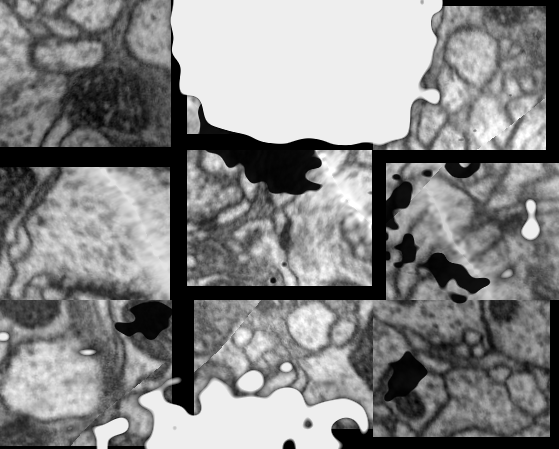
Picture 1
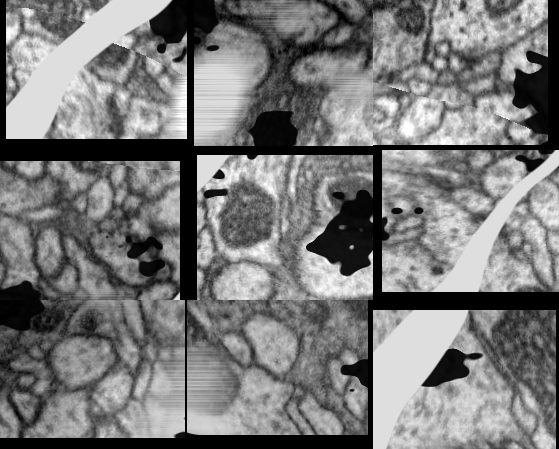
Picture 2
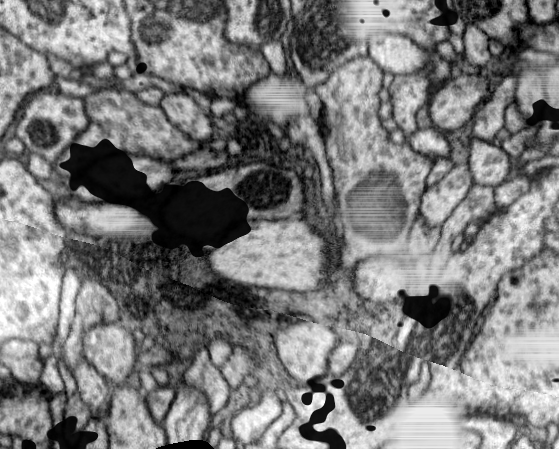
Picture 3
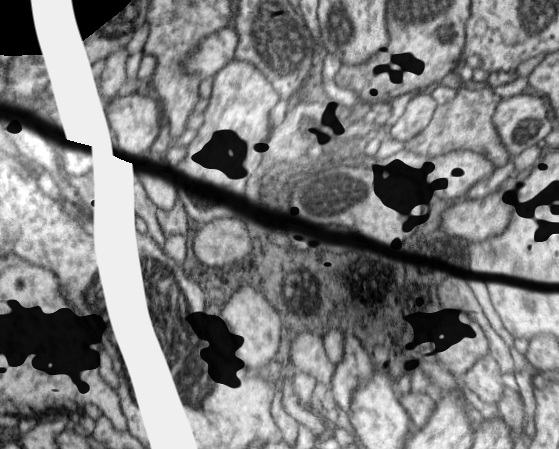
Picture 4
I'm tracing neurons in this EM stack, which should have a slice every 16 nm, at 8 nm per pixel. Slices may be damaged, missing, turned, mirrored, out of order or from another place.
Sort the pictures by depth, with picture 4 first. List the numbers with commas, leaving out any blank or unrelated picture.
4, 1, 3, 2

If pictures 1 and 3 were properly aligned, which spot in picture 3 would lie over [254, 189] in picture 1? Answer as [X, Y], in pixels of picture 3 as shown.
[281, 65]

